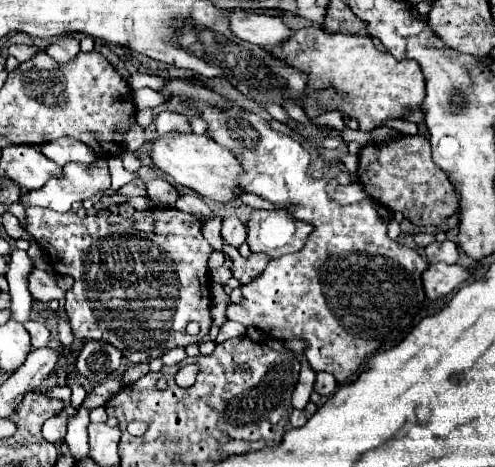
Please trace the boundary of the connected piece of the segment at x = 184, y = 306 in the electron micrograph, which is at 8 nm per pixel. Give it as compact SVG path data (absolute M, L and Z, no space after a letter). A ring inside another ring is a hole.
M41 207L25 209L25 231L33 235L39 247L47 253L49 263L57 273L71 275L75 279L73 287L65 295L65 311L73 333L77 333L77 337L115 345L131 363L149 363L151 357L161 357L173 347L199 343L211 327L211 285L207 259L213 253L213 247L201 231L207 219L199 219L179 209L155 209L155 217L155 229L151 233L143 233L133 227L135 219L125 219L121 215L87 215L79 219L73 211L57 213ZM189 321L197 321L201 325L199 335L191 337L185 333Z

